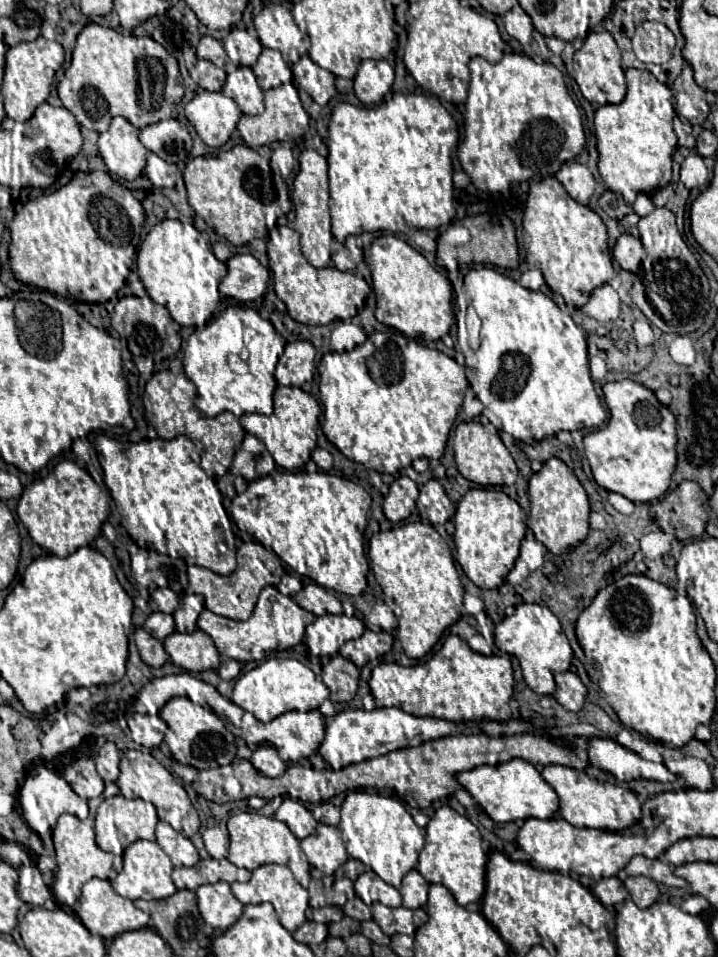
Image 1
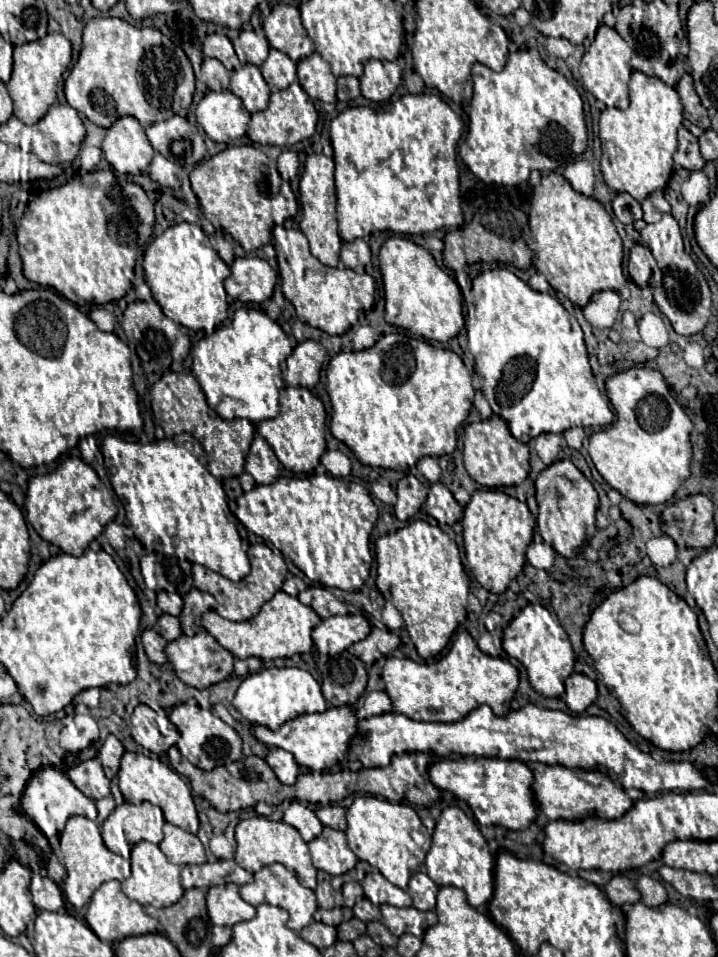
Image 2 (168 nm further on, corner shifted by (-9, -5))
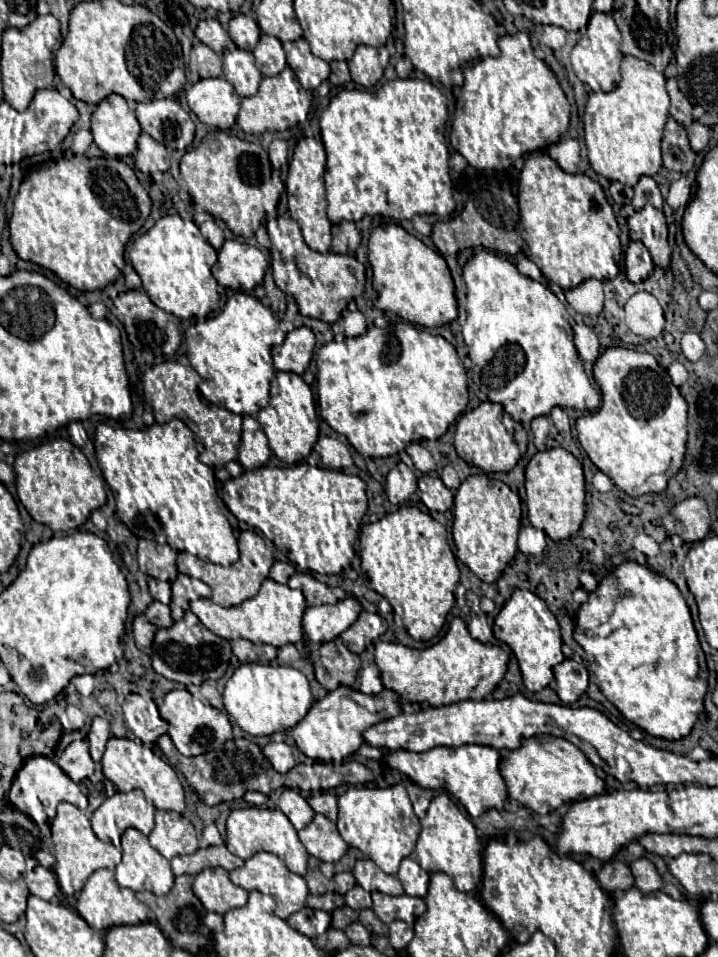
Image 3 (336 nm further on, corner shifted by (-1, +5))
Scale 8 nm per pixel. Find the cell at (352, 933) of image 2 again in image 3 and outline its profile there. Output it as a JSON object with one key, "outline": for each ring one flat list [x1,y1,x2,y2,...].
{"outline":[[342,906,342,908,336,908,332,912,332,926,338,928,338,930,344,930,346,926,350,926,352,922,358,920,358,912,348,908,348,906]]}

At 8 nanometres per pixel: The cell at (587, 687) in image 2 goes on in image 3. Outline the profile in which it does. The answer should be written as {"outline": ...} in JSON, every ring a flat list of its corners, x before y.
{"outline":[[564,660,554,668,554,690,564,704,572,704,588,688,588,670,584,664,574,660]]}

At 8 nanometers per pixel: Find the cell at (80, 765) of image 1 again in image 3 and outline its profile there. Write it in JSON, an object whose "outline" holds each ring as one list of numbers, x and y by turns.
{"outline":[[76,740,76,742,70,742,68,748,64,750,58,766,74,780,74,782,80,782,88,776,94,774,94,762,90,758,90,752,88,752,88,742,86,740]]}

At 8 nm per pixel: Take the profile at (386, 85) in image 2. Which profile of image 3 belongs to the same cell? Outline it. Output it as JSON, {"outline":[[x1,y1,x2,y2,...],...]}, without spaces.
{"outline":[[358,46,356,54,348,62,352,80,364,88,372,88,380,78,388,64,388,52,384,46]]}

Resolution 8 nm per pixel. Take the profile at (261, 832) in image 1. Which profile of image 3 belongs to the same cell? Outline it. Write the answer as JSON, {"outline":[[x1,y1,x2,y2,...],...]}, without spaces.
{"outline":[[244,808,244,810,232,810,226,822,226,848,240,856,242,860,248,860,256,852,272,852,278,858,282,858,294,874,304,876,308,866,308,852,304,844,298,838,298,832,294,830,292,822,280,812,280,810,266,810,266,808]]}

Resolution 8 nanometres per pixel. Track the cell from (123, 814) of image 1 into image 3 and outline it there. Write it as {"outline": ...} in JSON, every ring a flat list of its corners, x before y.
{"outline":[[132,790,132,792,126,792,126,794,118,792,118,794,114,794,112,798,104,800,98,810,94,810,90,822,92,822,94,834,96,834,100,840,112,842,114,846,120,848,120,836,122,836,122,832,124,832,126,828,136,828,136,830,140,830,142,834,150,834,150,832,152,832,152,828,154,828,154,812,156,812,156,808,144,798,142,790]]}

